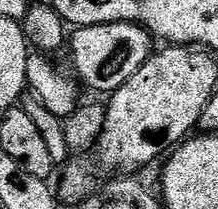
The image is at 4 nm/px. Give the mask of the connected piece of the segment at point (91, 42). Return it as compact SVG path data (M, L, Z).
M130 21L77 28L73 33L76 34L73 37L71 34L70 47L72 43L72 65L77 73L75 76L83 88L85 85L103 95L111 95L126 84L154 52L154 41L148 30Z

